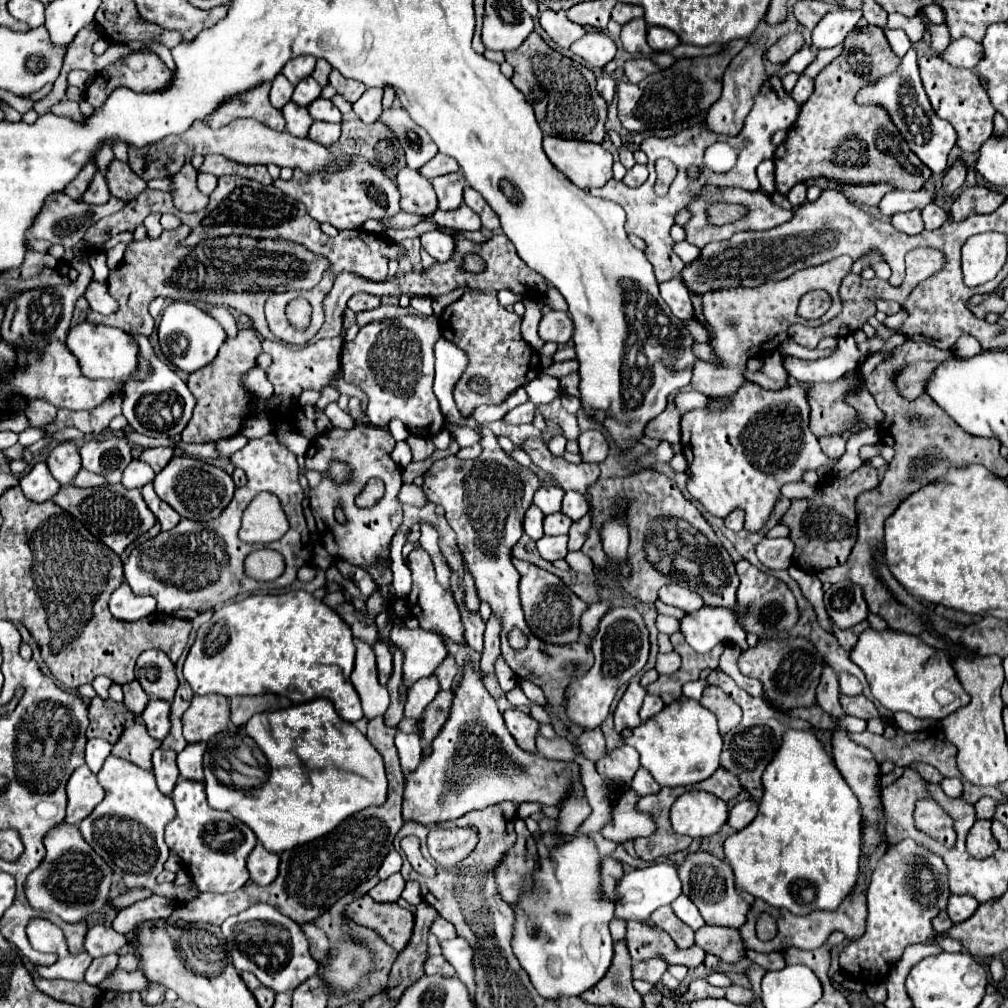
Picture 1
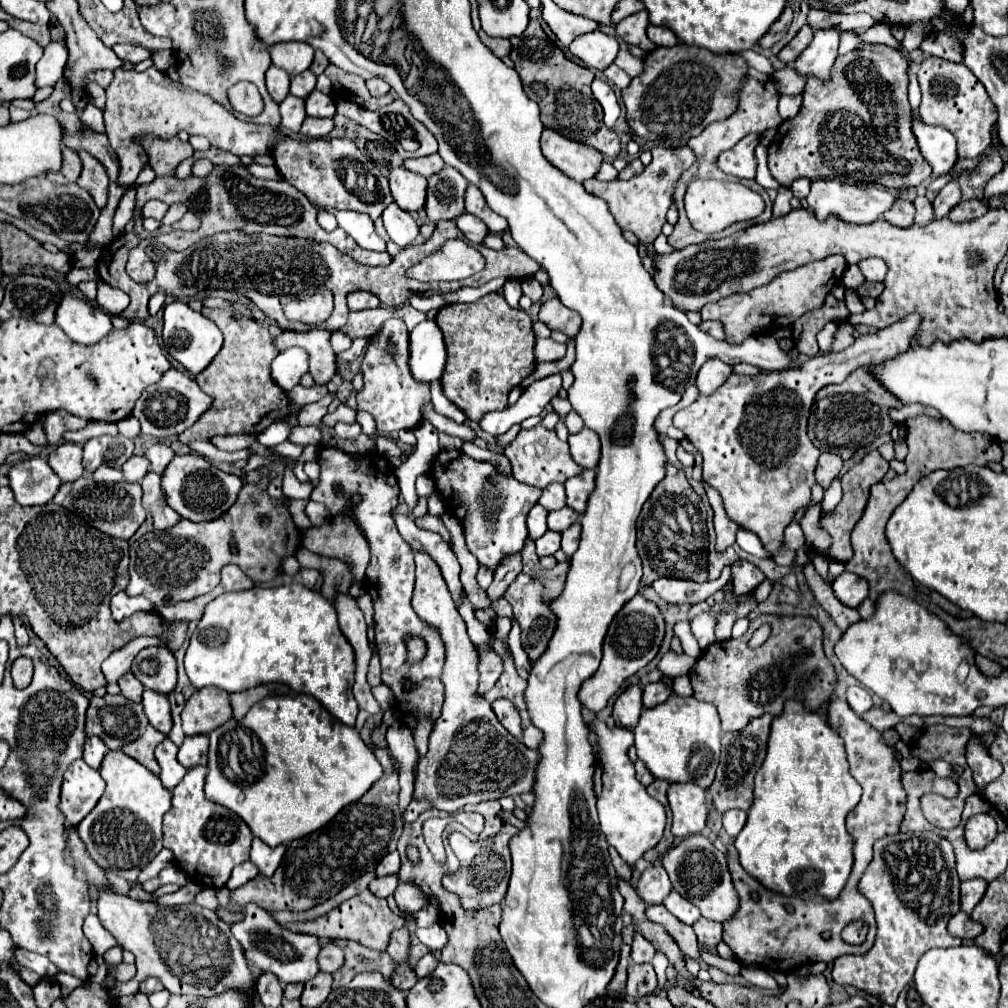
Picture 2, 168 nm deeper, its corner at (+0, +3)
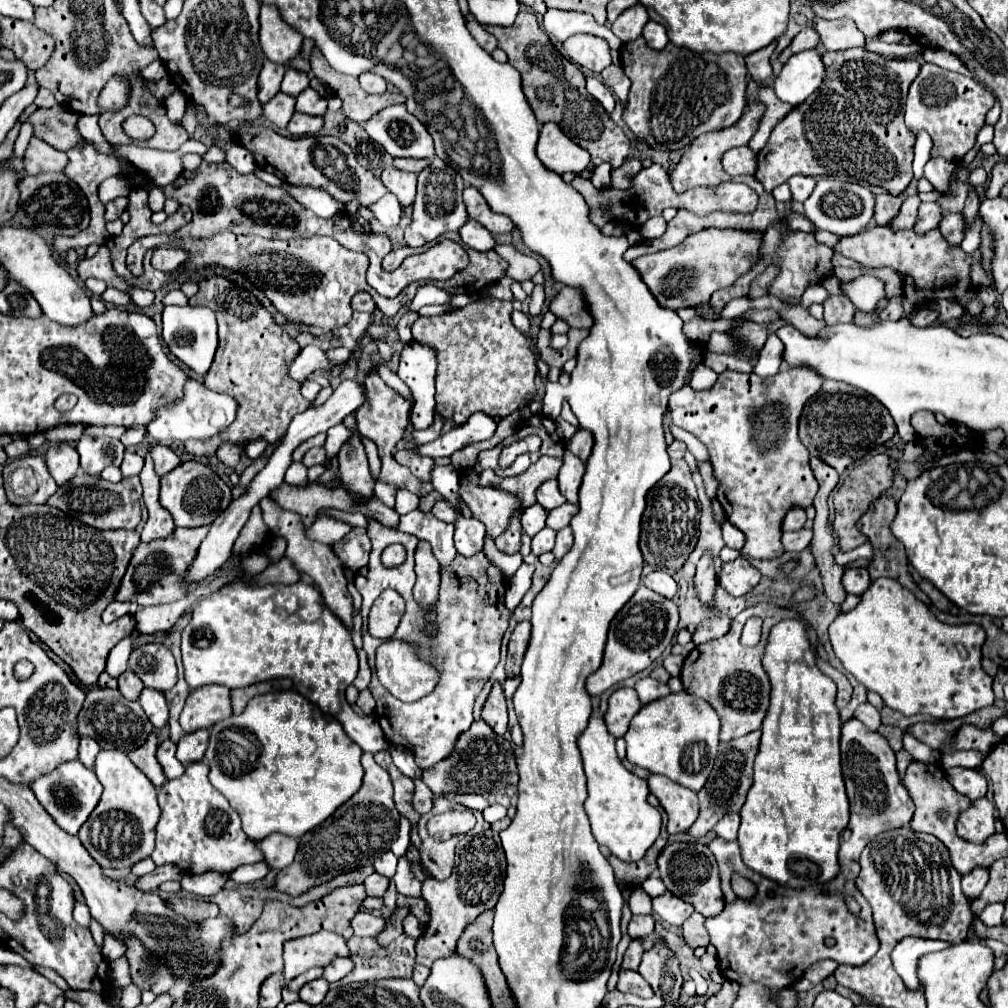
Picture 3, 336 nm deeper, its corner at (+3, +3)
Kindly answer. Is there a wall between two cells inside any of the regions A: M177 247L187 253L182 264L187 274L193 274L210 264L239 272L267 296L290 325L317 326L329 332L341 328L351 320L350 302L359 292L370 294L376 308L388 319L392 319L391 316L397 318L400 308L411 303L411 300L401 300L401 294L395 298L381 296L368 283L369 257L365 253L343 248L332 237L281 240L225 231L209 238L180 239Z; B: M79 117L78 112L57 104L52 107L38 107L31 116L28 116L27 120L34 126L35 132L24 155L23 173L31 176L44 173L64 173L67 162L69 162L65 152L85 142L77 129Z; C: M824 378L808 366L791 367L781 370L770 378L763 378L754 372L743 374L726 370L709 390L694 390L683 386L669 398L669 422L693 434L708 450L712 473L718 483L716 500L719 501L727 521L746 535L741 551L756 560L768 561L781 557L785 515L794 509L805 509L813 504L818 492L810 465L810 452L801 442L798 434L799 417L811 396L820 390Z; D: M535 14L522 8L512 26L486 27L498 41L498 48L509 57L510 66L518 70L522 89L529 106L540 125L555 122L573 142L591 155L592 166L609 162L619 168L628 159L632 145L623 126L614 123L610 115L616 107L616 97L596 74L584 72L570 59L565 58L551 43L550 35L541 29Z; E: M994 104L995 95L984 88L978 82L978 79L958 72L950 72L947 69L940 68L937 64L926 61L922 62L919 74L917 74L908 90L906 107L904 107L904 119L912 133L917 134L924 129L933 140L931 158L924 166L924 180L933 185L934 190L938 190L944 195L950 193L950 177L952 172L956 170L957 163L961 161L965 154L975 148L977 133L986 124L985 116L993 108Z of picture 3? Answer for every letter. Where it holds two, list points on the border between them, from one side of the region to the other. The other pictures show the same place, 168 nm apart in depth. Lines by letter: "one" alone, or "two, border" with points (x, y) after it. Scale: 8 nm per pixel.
A: one
B: two, border (34, 135), (46, 140), (64, 152)
C: one
D: two, border (586, 74), (585, 88), (608, 114)
E: two, border (931, 157), (936, 154), (942, 155), (956, 164)

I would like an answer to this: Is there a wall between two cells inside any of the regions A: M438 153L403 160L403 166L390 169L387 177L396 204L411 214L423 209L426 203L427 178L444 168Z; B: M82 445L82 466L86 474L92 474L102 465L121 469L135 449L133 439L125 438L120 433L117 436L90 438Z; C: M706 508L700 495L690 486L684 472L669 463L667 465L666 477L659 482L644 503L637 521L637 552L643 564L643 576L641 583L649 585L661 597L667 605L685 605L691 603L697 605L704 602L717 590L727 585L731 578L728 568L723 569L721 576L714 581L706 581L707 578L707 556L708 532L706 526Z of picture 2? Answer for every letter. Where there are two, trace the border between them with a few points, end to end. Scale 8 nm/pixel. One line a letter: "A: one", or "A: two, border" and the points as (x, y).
A: two, border (403, 164), (414, 172), (426, 179)
B: one
C: two, border (705, 581), (698, 582), (686, 578), (665, 576), (657, 577), (649, 585)

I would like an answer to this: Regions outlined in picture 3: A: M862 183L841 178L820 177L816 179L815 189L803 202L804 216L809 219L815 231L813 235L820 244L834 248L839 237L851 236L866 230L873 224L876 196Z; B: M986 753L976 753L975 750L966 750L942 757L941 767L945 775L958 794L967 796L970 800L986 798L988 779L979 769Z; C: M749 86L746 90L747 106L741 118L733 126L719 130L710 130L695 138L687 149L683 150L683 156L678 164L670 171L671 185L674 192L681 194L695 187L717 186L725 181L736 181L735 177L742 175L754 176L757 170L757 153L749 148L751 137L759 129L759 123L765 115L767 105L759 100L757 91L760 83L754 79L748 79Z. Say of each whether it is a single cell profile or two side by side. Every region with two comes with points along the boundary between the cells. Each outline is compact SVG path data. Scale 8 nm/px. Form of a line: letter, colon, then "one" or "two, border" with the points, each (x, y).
A: two, border (814, 227), (828, 230), (840, 236)
B: two, border (978, 767), (957, 765), (944, 769)
C: two, border (747, 145), (731, 147), (721, 157), (720, 164), (722, 169), (734, 177)

